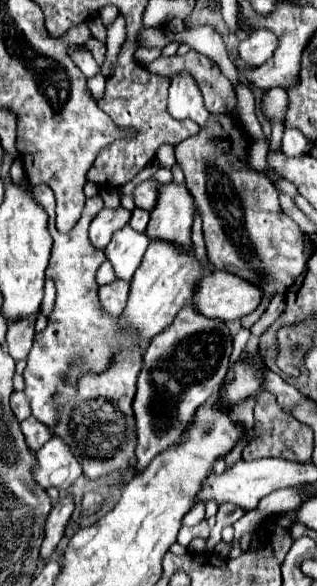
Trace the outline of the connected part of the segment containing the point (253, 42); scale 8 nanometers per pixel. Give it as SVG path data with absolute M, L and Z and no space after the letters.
M257 29L249 37L245 37L239 45L239 55L245 59L251 67L263 65L267 59L273 57L275 49L279 47L279 39L275 33L267 29Z

